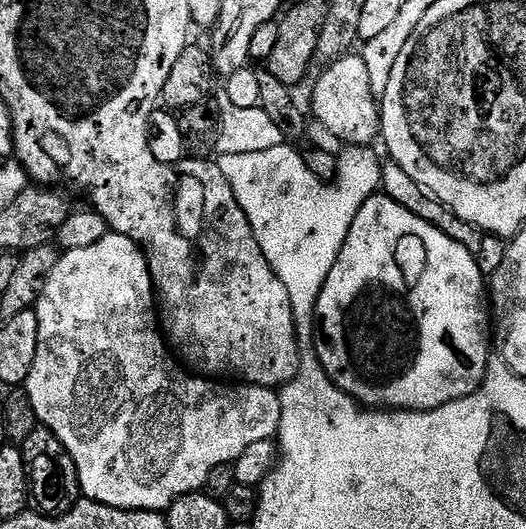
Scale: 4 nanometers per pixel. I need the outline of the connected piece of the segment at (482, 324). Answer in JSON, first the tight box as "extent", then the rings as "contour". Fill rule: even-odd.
{"extent":[315,195,491,413],"contour":[[[375,195],[371,199],[367,199],[367,203],[363,203],[363,207],[355,215],[355,223],[351,223],[351,231],[347,235],[347,239],[343,243],[343,247],[335,259],[335,267],[331,267],[331,271],[327,275],[327,279],[321,288],[321,294],[317,300],[315,329],[318,329],[318,331],[321,332],[317,337],[317,350],[315,350],[315,356],[317,360],[321,362],[321,369],[331,379],[331,383],[340,393],[345,393],[347,396],[353,398],[358,405],[376,409],[378,411],[412,411],[415,413],[422,413],[425,409],[438,409],[452,401],[458,401],[464,397],[469,397],[482,385],[489,372],[489,363],[491,360],[491,313],[487,308],[487,281],[479,271],[476,256],[470,253],[469,249],[463,247],[455,239],[448,237],[443,230],[436,229],[430,221],[425,221],[422,217],[416,217],[407,207],[403,207],[399,202],[393,200],[393,198],[388,195]]]}

